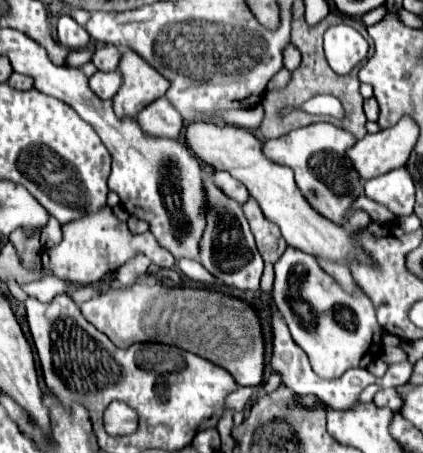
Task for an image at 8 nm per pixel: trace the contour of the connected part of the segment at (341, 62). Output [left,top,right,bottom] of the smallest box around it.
[324,24,368,74]

